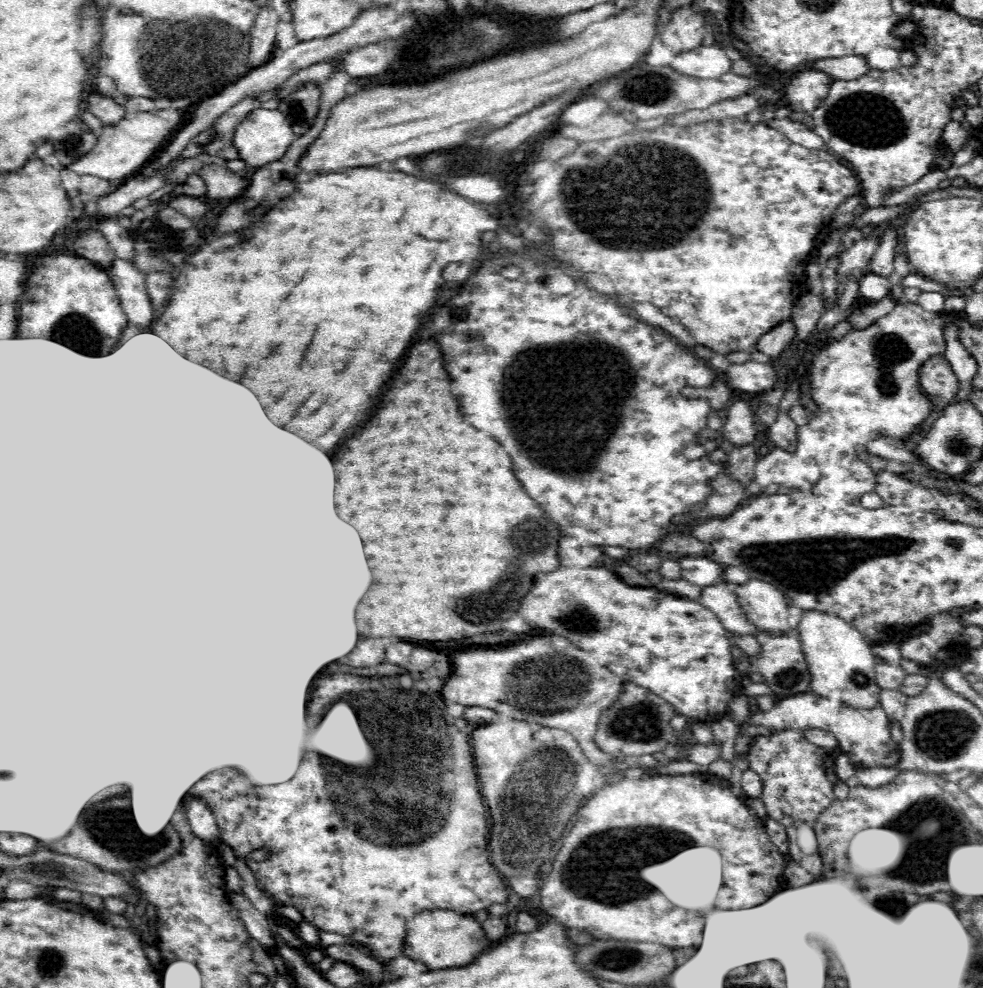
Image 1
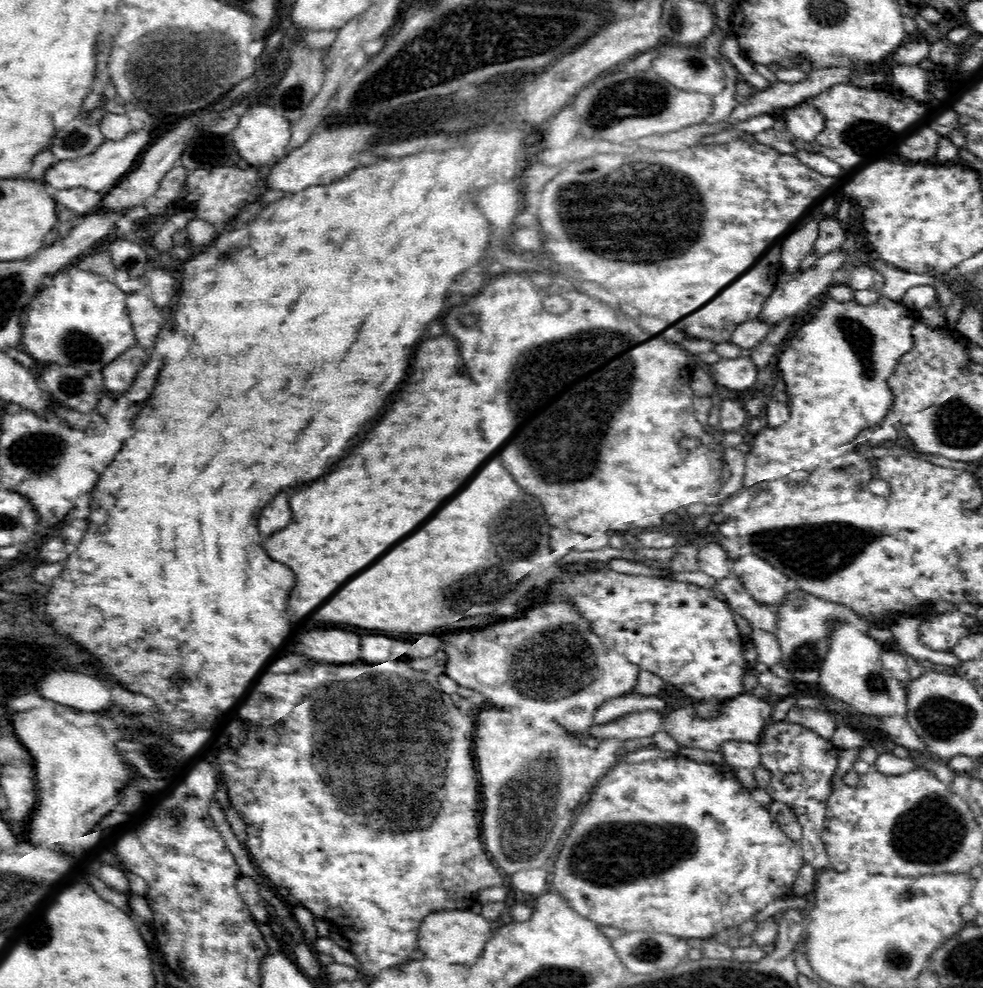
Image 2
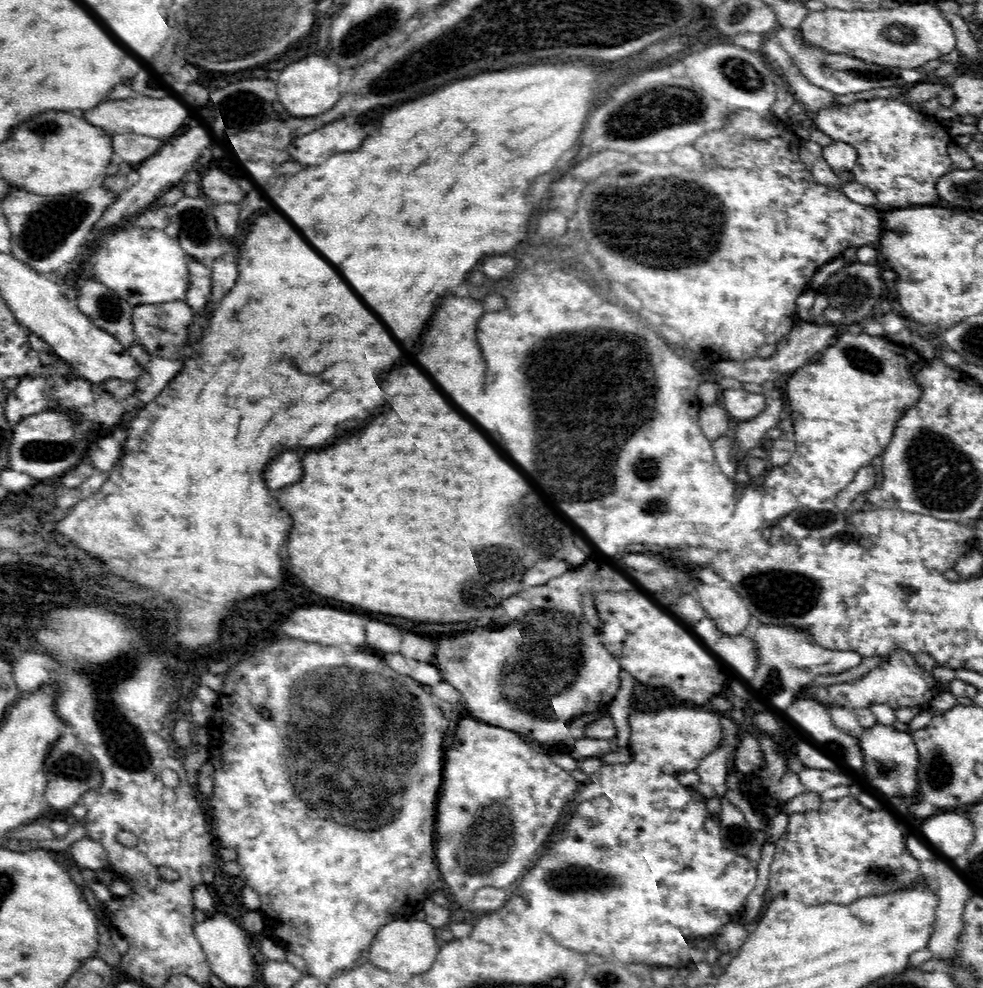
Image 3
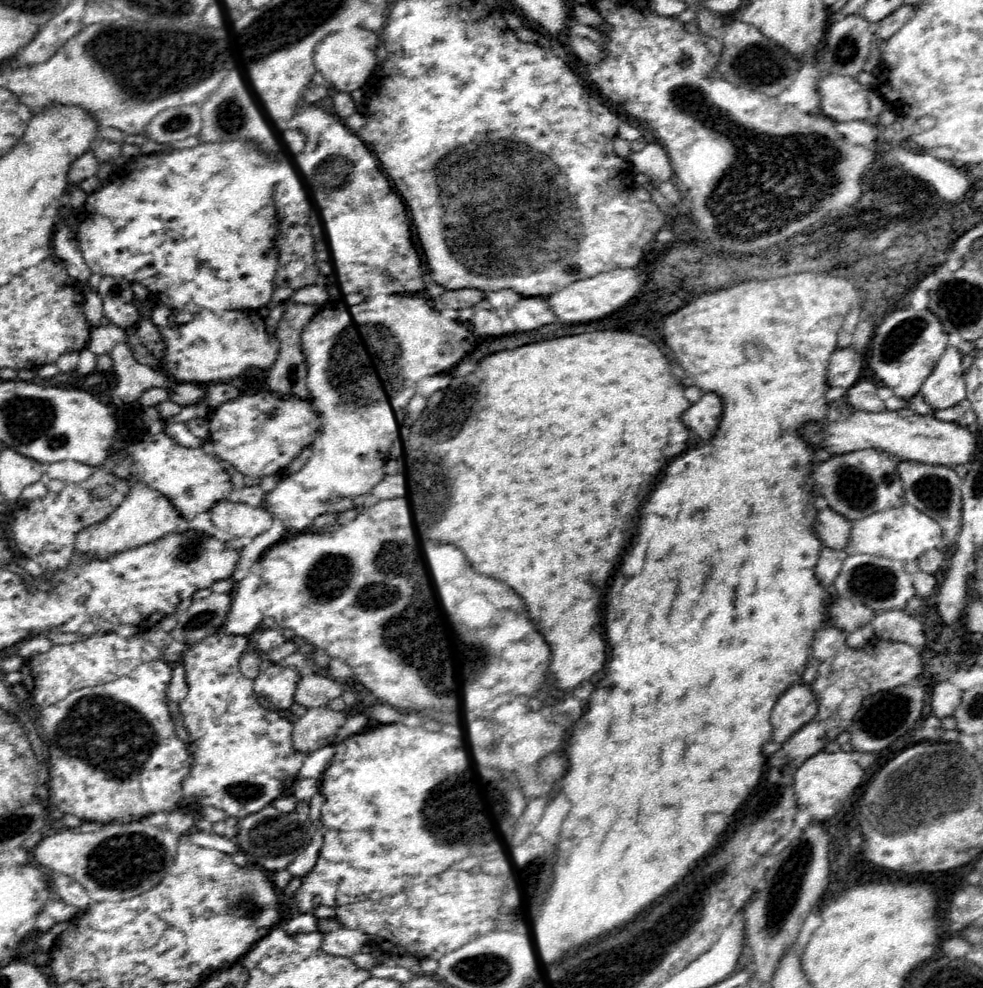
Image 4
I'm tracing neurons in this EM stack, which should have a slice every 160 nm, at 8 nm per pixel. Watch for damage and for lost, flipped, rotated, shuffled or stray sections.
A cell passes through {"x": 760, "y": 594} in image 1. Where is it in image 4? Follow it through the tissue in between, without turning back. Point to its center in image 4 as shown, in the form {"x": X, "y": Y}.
{"x": 229, "y": 516}

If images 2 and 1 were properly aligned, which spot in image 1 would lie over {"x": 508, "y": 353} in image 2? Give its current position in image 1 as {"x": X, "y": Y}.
{"x": 509, "y": 340}

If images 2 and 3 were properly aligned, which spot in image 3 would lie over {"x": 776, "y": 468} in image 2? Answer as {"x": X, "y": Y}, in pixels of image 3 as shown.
{"x": 776, "y": 505}

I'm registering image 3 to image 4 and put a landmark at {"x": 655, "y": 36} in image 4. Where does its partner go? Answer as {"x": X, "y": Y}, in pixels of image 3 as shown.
{"x": 133, "y": 827}

